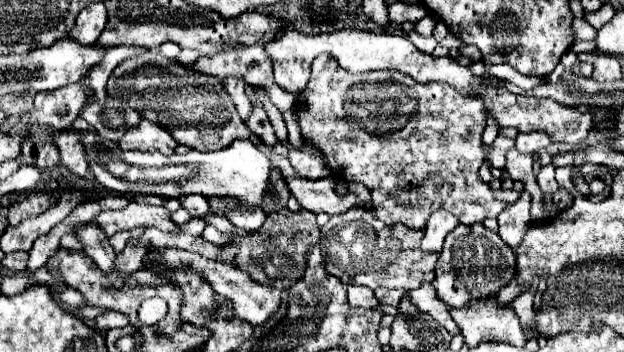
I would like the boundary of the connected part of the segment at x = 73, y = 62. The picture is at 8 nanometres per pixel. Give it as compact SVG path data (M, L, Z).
M63 40L63 42L57 42L49 48L36 48L41 49L39 67L40 76L43 76L43 80L37 78L37 90L43 90L43 92L49 92L49 90L57 90L57 88L63 88L67 84L73 84L77 80L81 80L81 76L85 76L85 72L89 72L89 68L93 68L93 64L97 64L97 60L103 58L103 48L97 48L97 46L83 46L83 44L75 44L73 40Z

